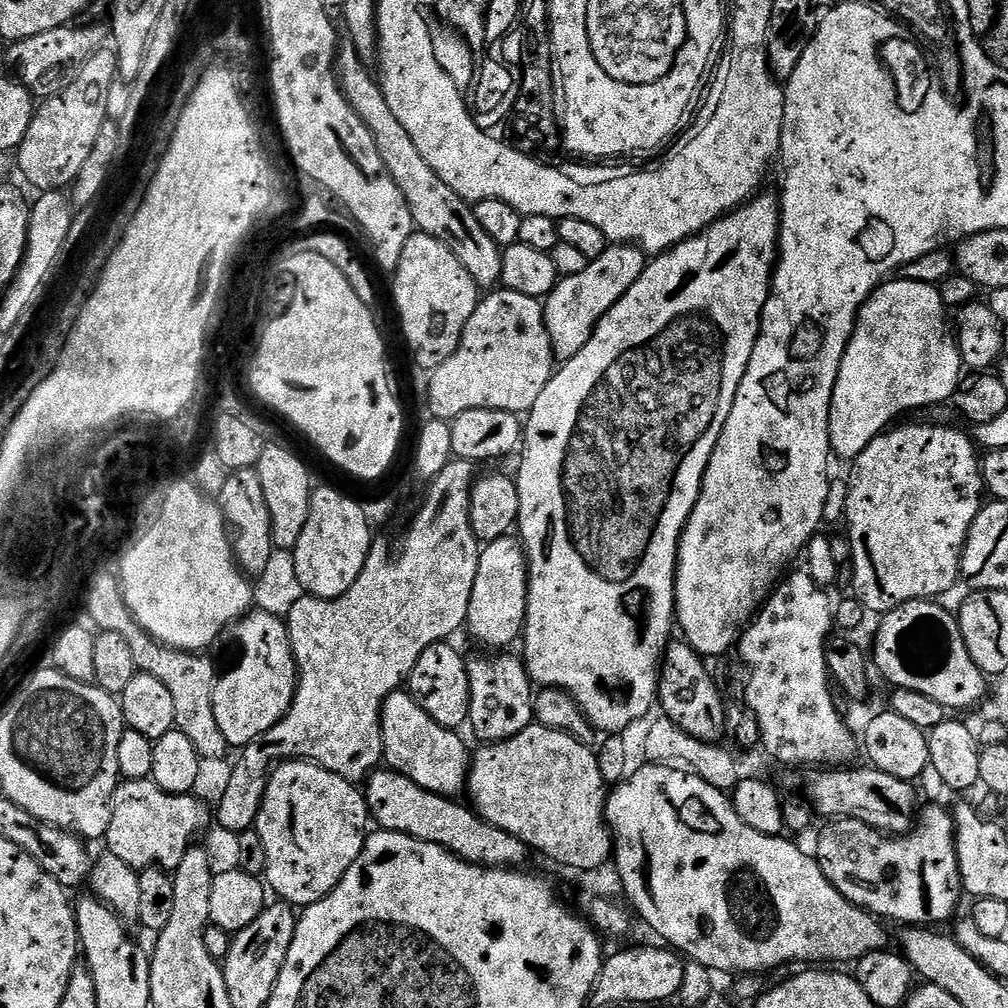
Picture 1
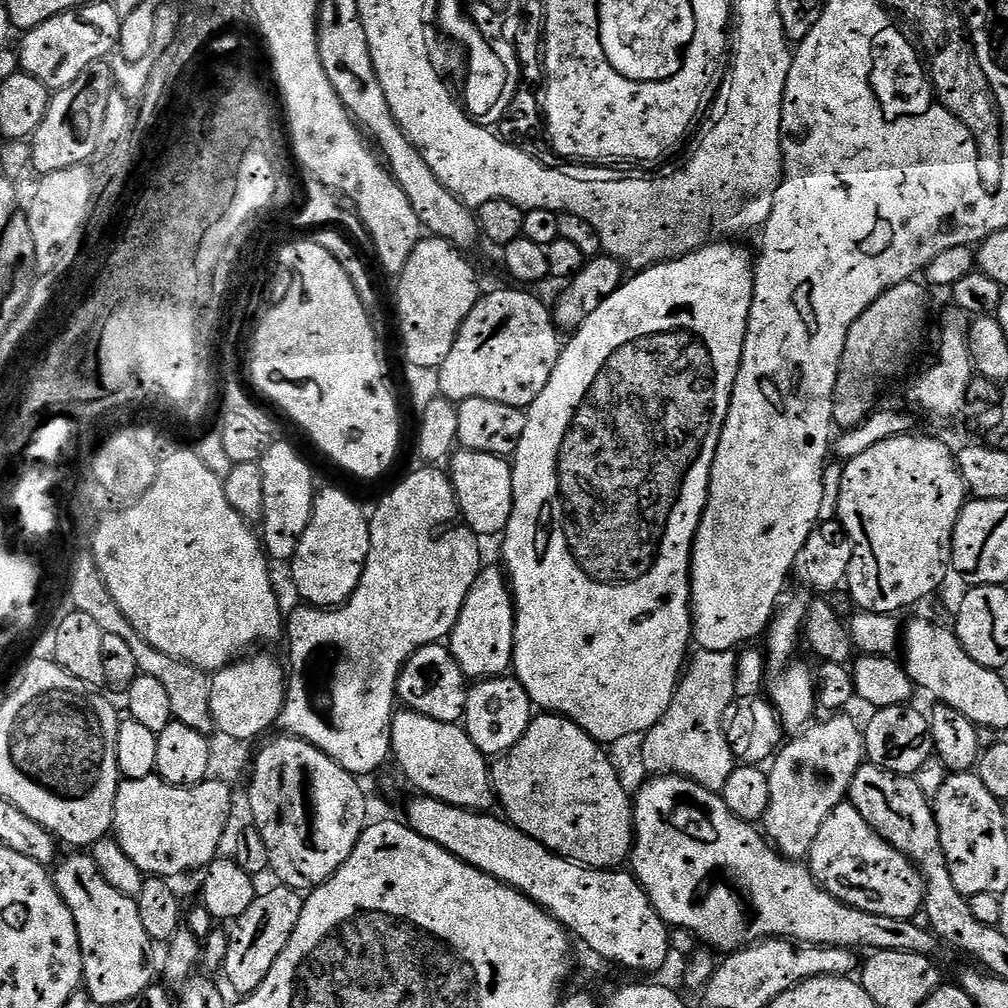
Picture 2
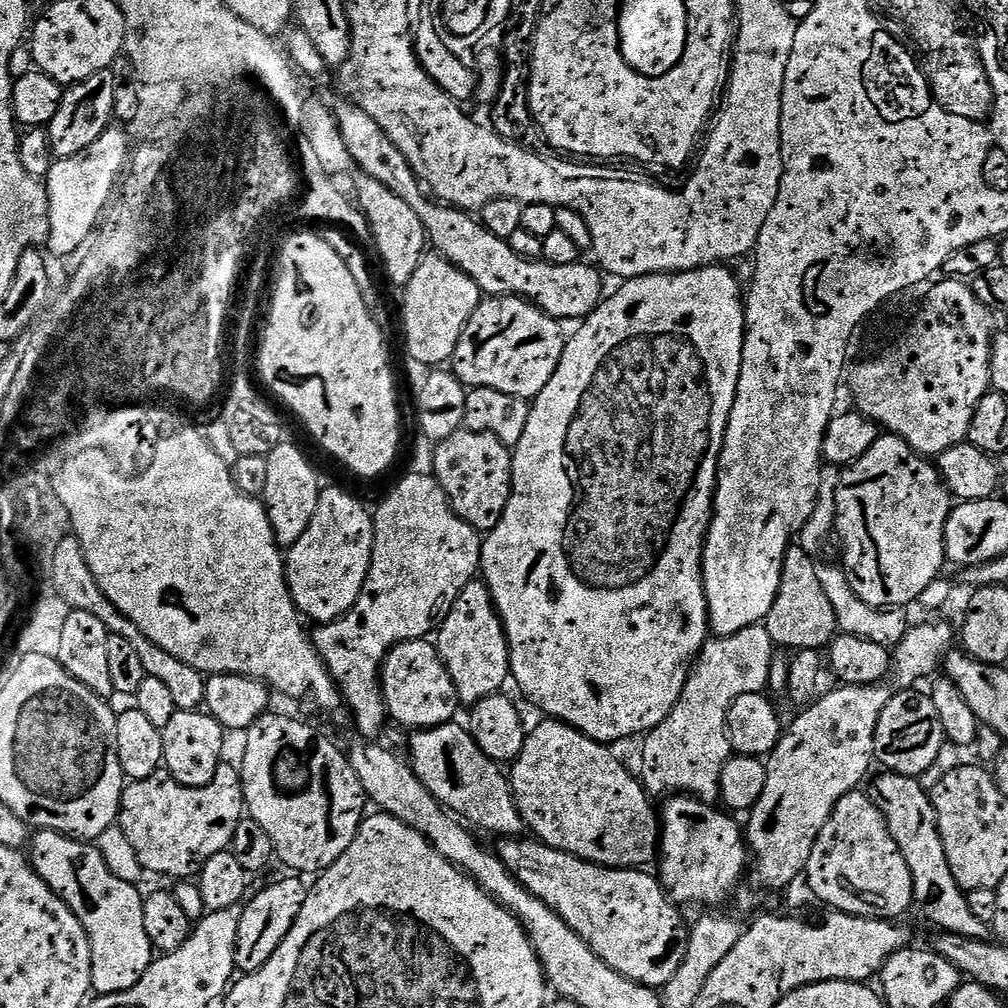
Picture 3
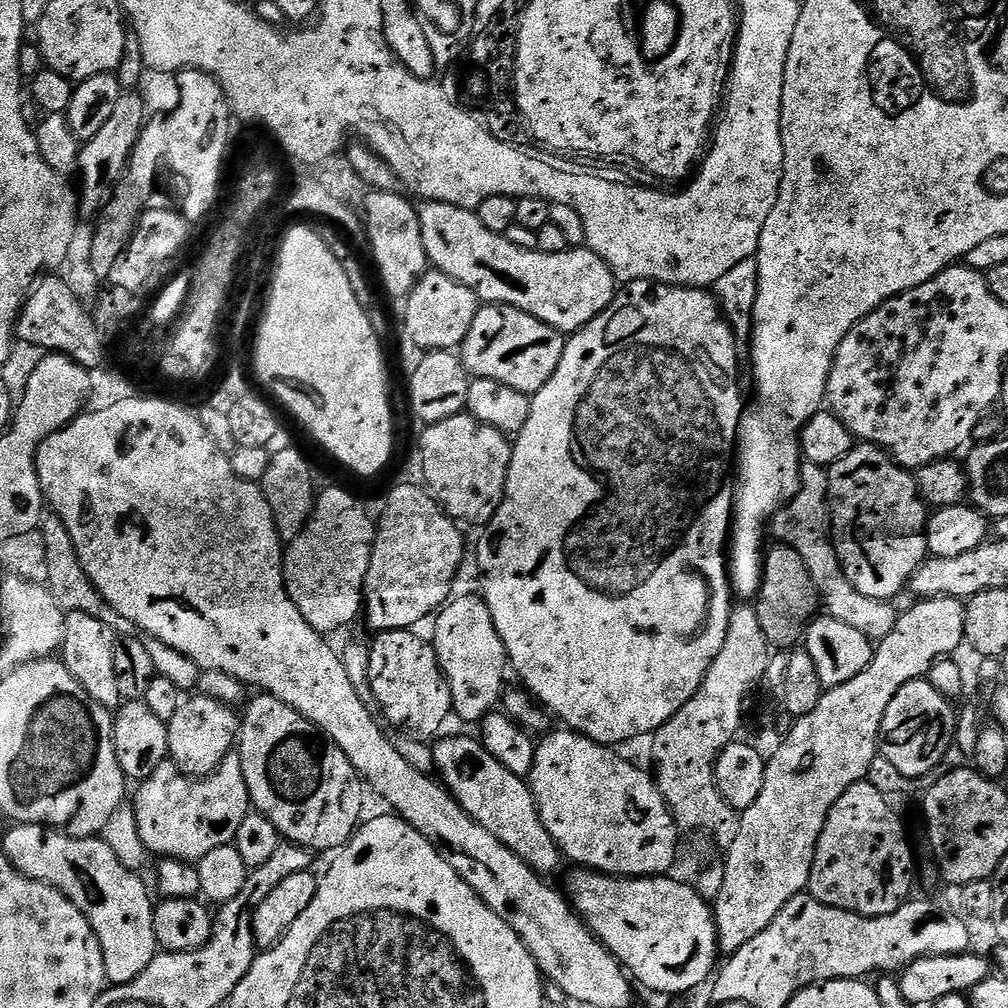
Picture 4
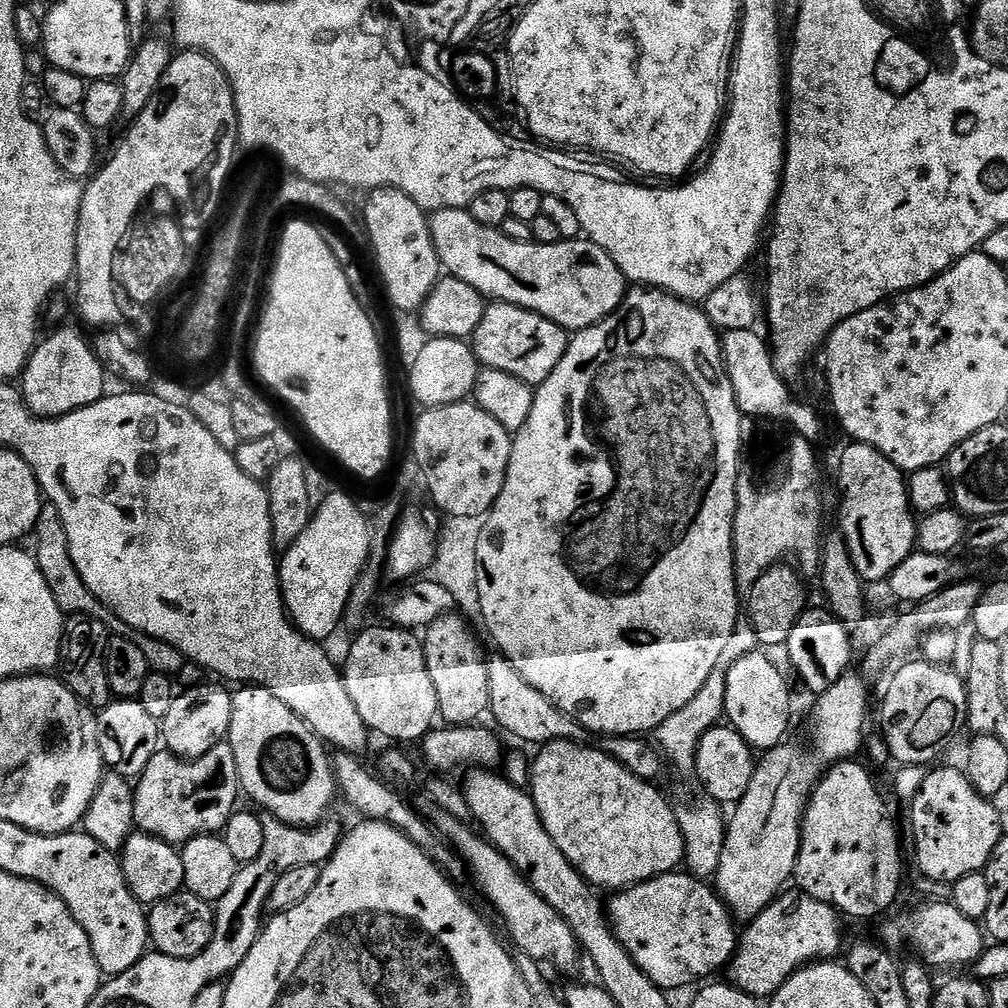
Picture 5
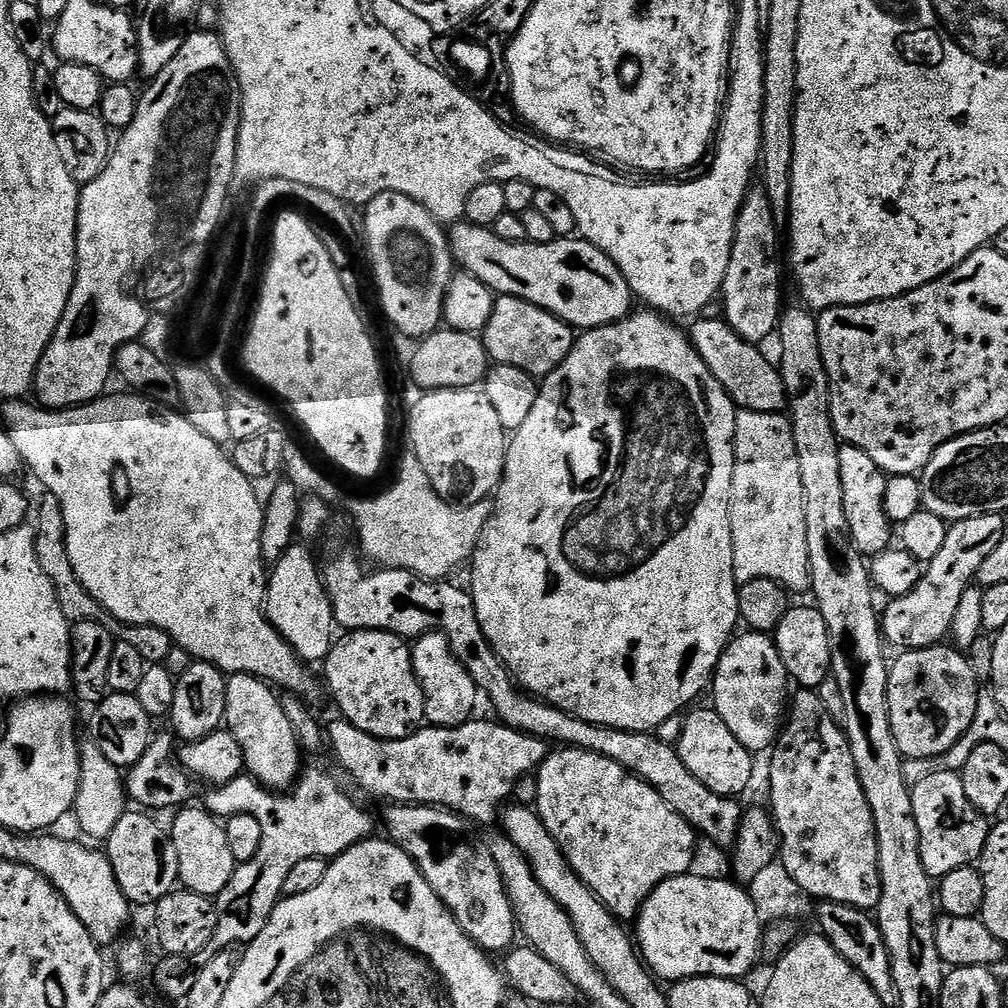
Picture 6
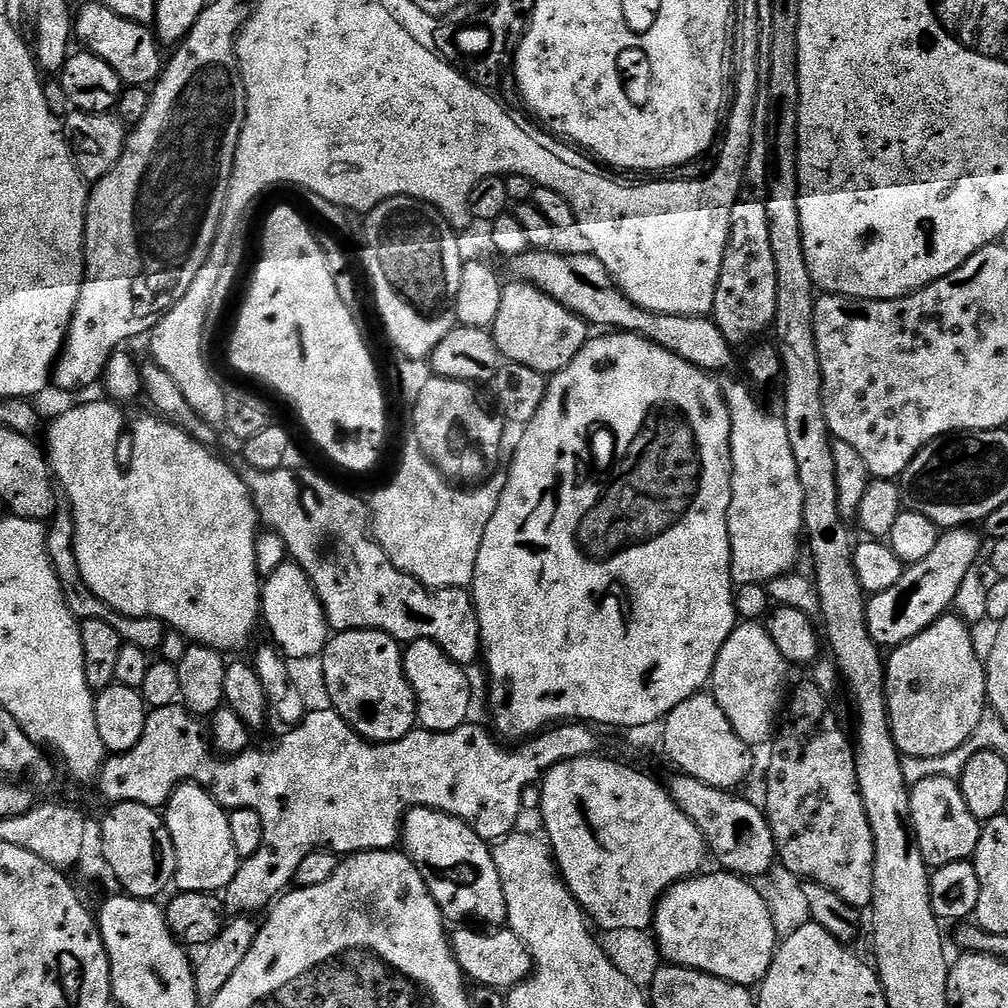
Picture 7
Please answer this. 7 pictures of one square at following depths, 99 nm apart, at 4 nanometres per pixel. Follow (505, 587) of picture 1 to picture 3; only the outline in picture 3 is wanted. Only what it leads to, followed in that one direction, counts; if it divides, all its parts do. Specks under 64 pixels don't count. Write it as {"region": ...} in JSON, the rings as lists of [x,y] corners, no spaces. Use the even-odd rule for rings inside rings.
{"region":[[[483,579],[471,580],[466,590],[458,594],[450,614],[446,614],[446,618],[435,633],[434,643],[446,670],[450,670],[450,678],[456,687],[456,698],[461,705],[473,706],[480,700],[499,693],[504,688],[503,684],[509,683],[512,663],[508,657],[508,639],[504,633],[504,624],[496,612],[496,604],[492,601],[488,585]]]}

